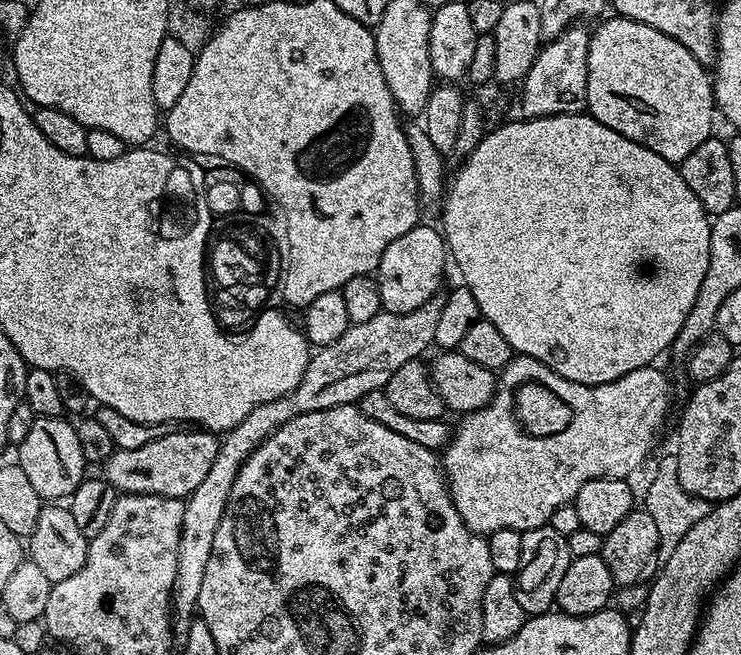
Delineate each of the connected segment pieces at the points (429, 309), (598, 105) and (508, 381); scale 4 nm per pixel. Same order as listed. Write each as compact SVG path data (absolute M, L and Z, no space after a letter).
M437 294L410 314L381 310L366 322L350 325L338 342L311 353L302 374L302 382L298 382L290 394L274 398L274 402L262 402L262 406L250 410L250 414L246 414L238 426L223 433L218 454L206 478L202 478L201 484L186 497L182 534L178 540L178 574L174 578L172 591L172 630L177 637L187 635L197 615L198 593L202 591L202 574L206 574L206 562L210 562L210 554L214 550L214 534L218 534L218 522L222 522L222 514L230 498L230 486L238 476L238 470L242 470L246 458L250 458L250 454L254 454L254 450L258 450L258 446L274 430L296 416L330 410L343 404L356 404L366 394L381 391L398 366L406 366L406 362L421 359L425 355L423 352L433 347L443 305L444 296Z
M612 14L609 17L609 20L601 19L601 24L591 29L588 37L587 115L602 122L602 126L610 126L610 130L618 130L622 138L630 138L646 146L646 150L654 150L654 154L662 154L662 158L679 165L690 150L702 146L702 142L713 135L712 119L717 119L718 109L709 69L700 64L682 42L674 42L674 38L662 34L662 30L654 30L654 26L634 22L625 16Z
M513 355L512 360L502 369L499 369L496 377L496 389L490 398L490 402L484 408L476 412L470 412L459 417L460 425L454 428L450 439L442 452L442 471L448 485L448 491L452 493L452 501L462 518L462 522L471 532L491 534L498 530L518 530L529 532L540 528L548 522L550 514L558 510L558 506L566 506L573 503L586 482L594 478L618 478L619 480L631 477L631 472L648 456L648 451L656 444L656 435L668 416L668 403L672 400L672 392L668 389L668 380L659 372L659 367L649 366L630 370L630 374L622 374L622 378L614 378L614 382L605 384L583 384L582 382L570 382L570 378L562 378L550 366L538 362L529 356Z

